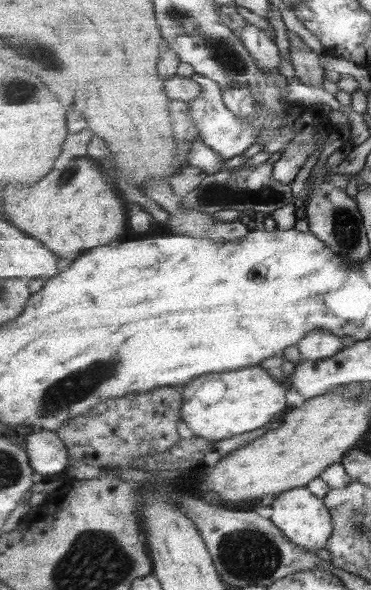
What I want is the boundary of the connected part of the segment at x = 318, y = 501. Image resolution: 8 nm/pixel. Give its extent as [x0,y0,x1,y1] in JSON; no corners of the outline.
[273,487,335,551]

